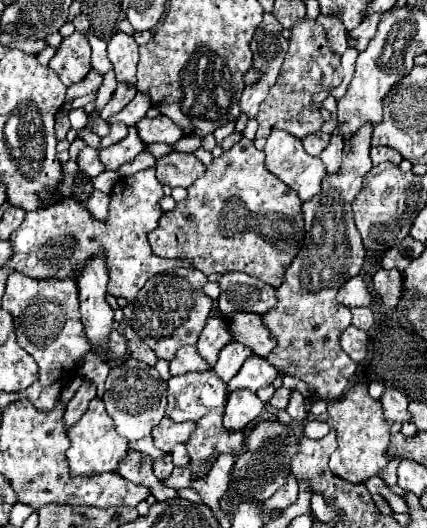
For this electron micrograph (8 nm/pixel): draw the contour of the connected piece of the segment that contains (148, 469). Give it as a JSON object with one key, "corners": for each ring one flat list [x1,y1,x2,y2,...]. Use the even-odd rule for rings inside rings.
{"corners":[[129,450,127,456,119,462,119,468,115,470,115,474,119,474,121,478,133,482,133,484,141,484,153,490,153,496,157,500,173,500,179,498,177,490,171,488,163,488,163,484,155,478,153,472,153,460,137,450]]}

